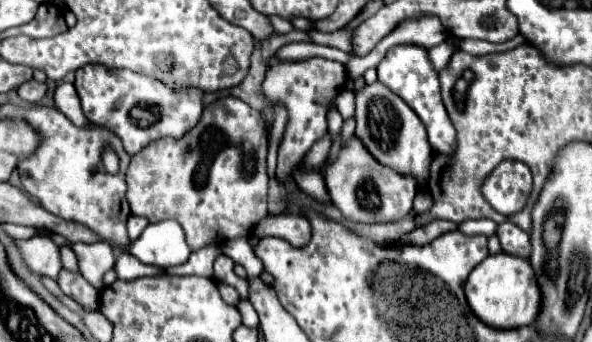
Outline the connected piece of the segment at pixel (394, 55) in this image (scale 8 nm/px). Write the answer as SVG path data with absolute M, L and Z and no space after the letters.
M399 44L391 48L385 58L377 66L379 80L389 86L397 96L401 96L423 120L427 132L429 132L429 144L435 152L453 156L457 148L457 132L445 112L445 106L441 102L441 90L439 90L439 72L431 66L427 48L415 46L415 44Z

